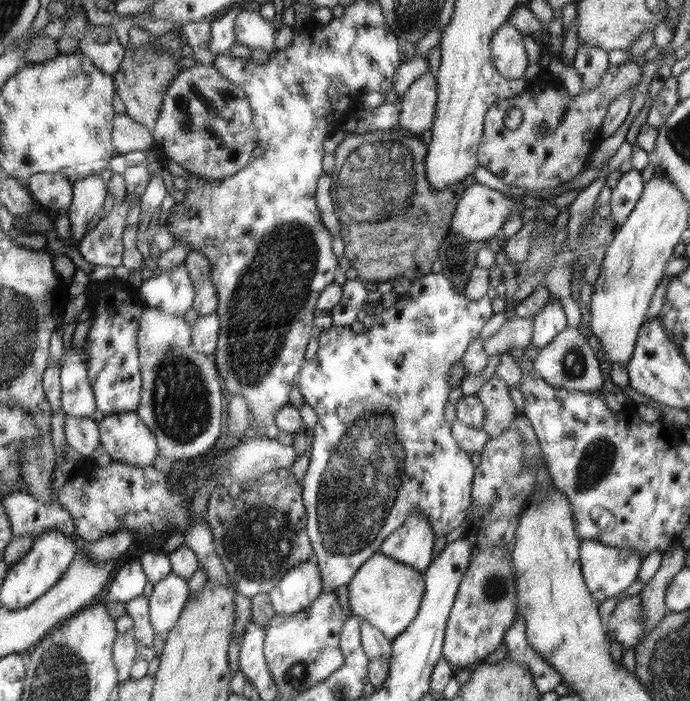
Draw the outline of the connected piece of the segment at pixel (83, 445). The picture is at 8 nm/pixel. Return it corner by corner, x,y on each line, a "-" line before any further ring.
70,416
64,418
64,433
66,441
80,456
92,458
92,452
98,448
99,442
99,424
90,416

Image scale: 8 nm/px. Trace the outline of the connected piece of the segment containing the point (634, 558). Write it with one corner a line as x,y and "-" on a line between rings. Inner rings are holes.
581,539
581,572
589,590
594,594
594,598
601,603
626,590
635,580
637,580
640,566
640,558
631,548
616,548
606,546
598,541

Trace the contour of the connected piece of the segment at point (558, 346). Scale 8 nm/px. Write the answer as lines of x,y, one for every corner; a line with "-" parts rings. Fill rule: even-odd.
566,326
561,334
546,348
539,350
538,355
532,361
533,370
538,373
550,386
566,388
570,391
594,393
601,391
604,374
600,370
600,353
588,345
589,336
585,336
576,328

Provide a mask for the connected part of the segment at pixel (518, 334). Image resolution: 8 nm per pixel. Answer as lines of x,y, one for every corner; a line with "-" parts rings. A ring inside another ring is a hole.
519,315
516,320
506,322
496,334
484,341
488,357
508,352
510,348
526,350
532,342
532,317

